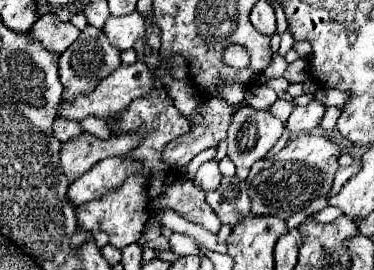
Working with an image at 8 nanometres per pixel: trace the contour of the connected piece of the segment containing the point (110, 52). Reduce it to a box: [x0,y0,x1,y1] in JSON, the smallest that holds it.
[59,26,121,100]

